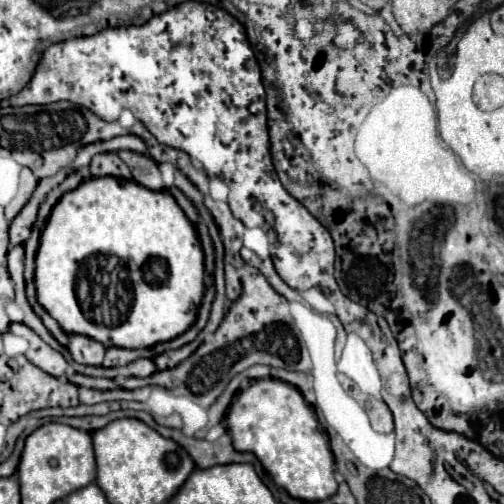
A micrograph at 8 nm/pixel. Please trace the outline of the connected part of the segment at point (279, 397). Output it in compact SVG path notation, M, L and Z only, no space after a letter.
M260 379L250 383L248 389L240 391L226 415L228 433L232 437L236 451L248 451L254 453L264 469L272 475L274 483L278 487L284 487L294 499L302 501L324 501L336 493L336 479L334 479L334 457L328 445L328 437L324 435L314 409L304 401L302 393L280 379Z

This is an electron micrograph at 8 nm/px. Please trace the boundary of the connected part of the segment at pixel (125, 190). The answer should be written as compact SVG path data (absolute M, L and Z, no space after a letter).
M114 177L88 179L88 181L80 183L74 191L68 191L56 203L56 207L50 213L50 219L46 223L42 237L40 237L40 247L36 253L36 293L38 293L40 305L60 323L60 327L66 333L88 335L88 337L100 341L104 347L124 347L124 349L154 347L156 343L176 339L196 321L196 313L198 313L198 307L200 307L200 301L204 295L204 251L202 251L202 243L196 237L194 225L188 221L188 217L184 215L184 211L180 209L180 205L174 201L174 197L168 191L150 191L132 179L130 181L114 179Z

